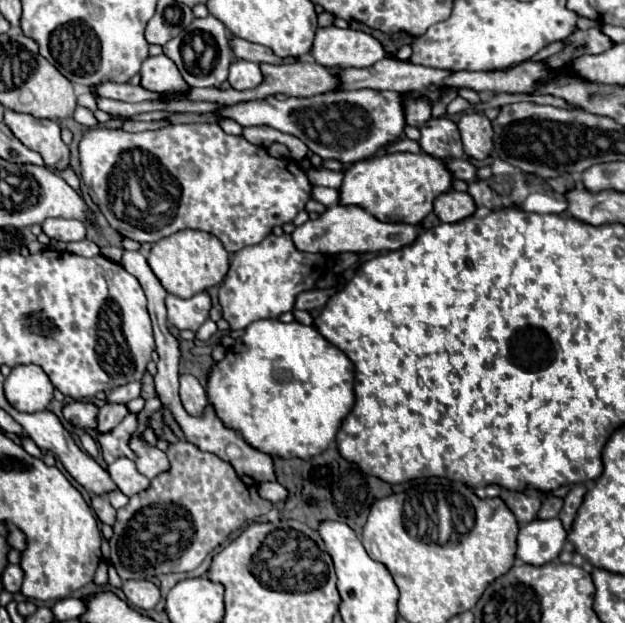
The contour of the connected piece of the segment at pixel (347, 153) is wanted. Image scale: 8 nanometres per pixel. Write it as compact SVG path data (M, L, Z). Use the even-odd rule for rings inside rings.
M359 89L359 91L331 91L331 93L321 93L315 97L285 97L277 99L273 95L257 101L243 101L235 105L225 105L215 115L219 119L233 119L241 127L273 127L281 133L289 133L299 137L313 153L317 153L321 159L335 159L345 165L369 159L377 149L383 145L389 145L397 141L405 129L405 111L403 111L403 99L407 95L397 93L397 91L375 91L375 89Z

